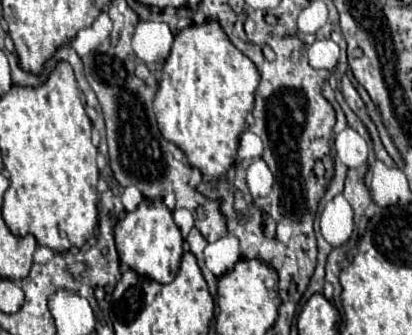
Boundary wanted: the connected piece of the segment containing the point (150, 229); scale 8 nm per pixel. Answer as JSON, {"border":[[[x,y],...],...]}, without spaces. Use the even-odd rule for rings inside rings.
{"border":[[[143,200],[133,212],[127,212],[115,226],[115,244],[119,260],[139,276],[169,284],[179,270],[183,238],[163,200]]]}

